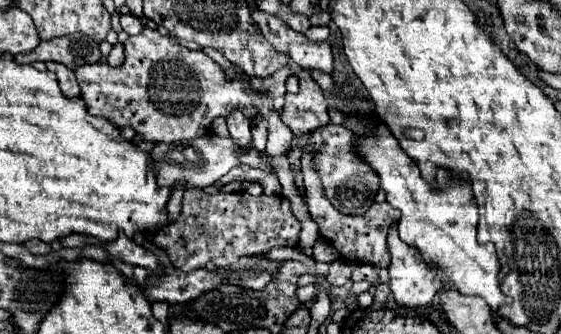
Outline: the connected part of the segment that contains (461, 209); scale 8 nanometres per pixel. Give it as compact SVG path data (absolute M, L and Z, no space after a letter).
M385 123L377 125L375 135L367 137L367 139L359 139L357 145L359 155L367 161L369 167L373 167L381 179L381 187L387 191L387 203L391 203L393 207L397 207L401 211L401 219L399 219L399 237L405 243L415 245L423 257L427 259L427 263L435 265L461 293L465 295L479 295L483 297L491 309L499 307L499 303L503 303L503 295L499 289L499 261L495 259L495 247L491 247L491 243L481 245L477 243L477 203L471 195L471 185L467 183L467 177L463 175L461 179L453 179L451 175L447 175L447 171L439 171L437 175L437 185L443 187L443 191L433 189L421 175L419 175L419 167L415 165L413 159L409 159L407 153L403 153L403 149L399 147L399 141L391 135L391 131L387 129Z

